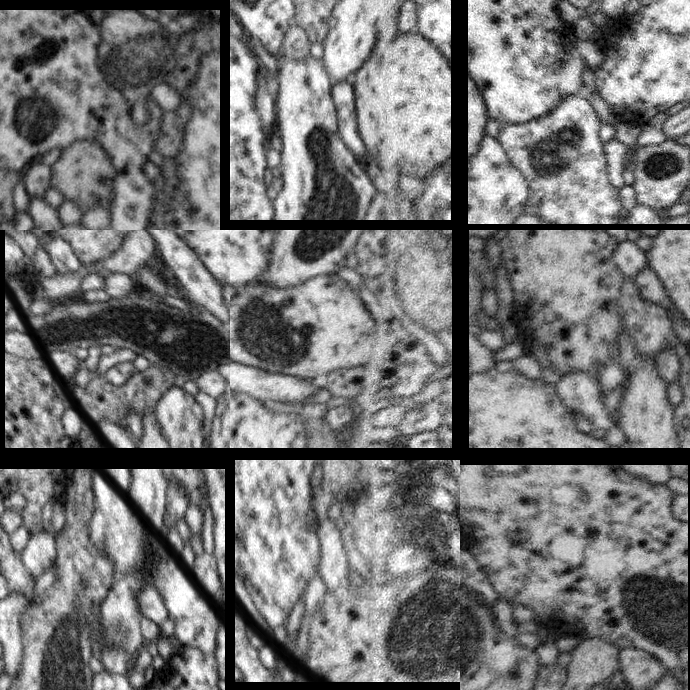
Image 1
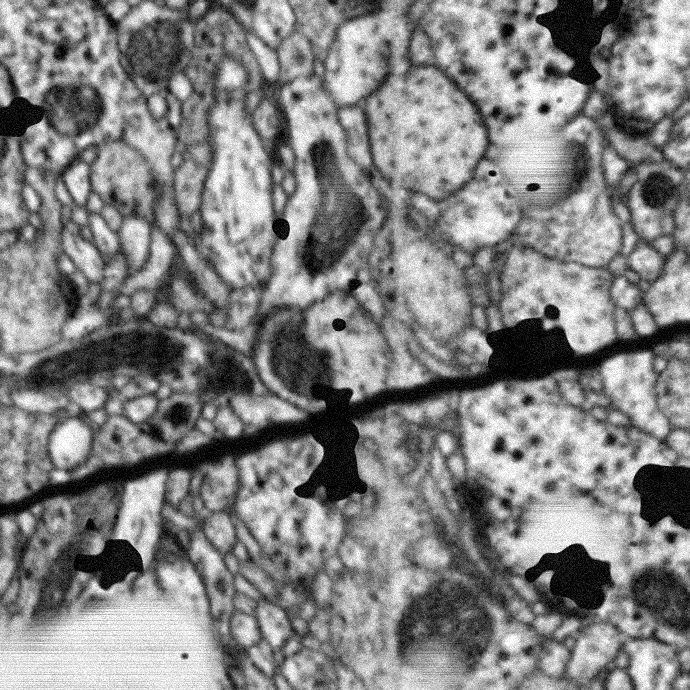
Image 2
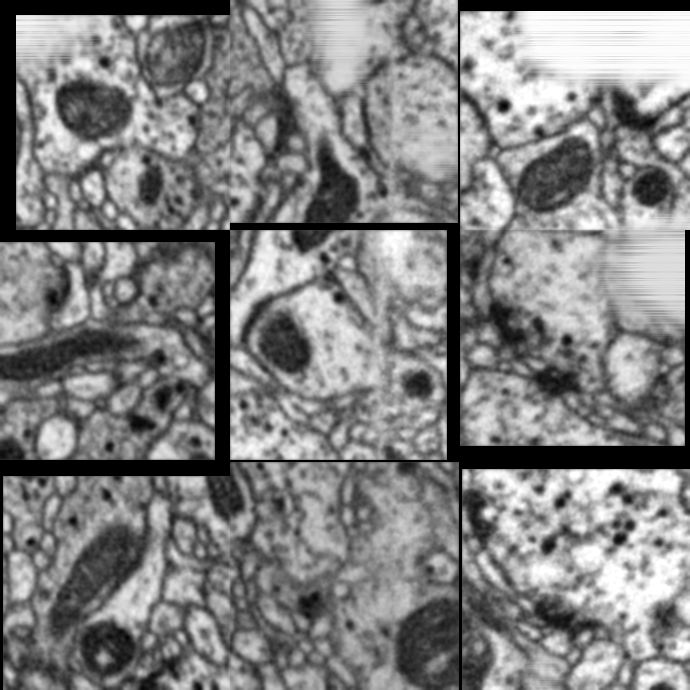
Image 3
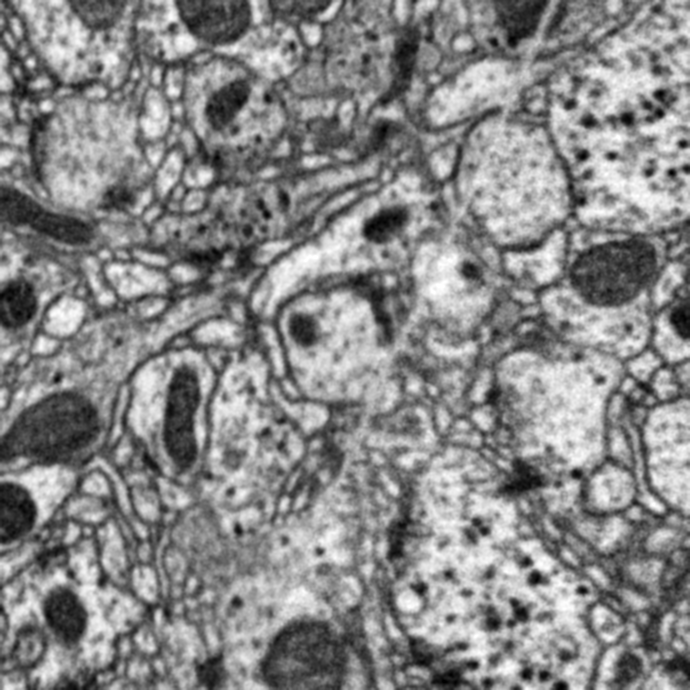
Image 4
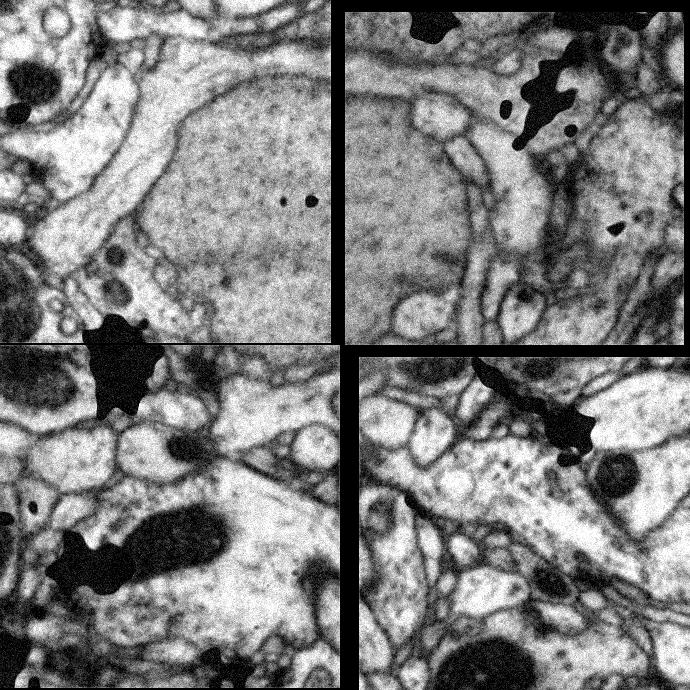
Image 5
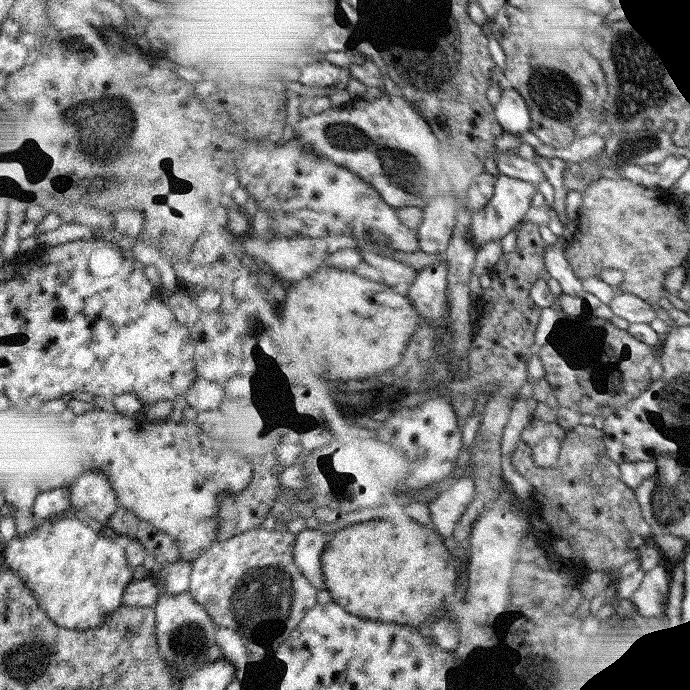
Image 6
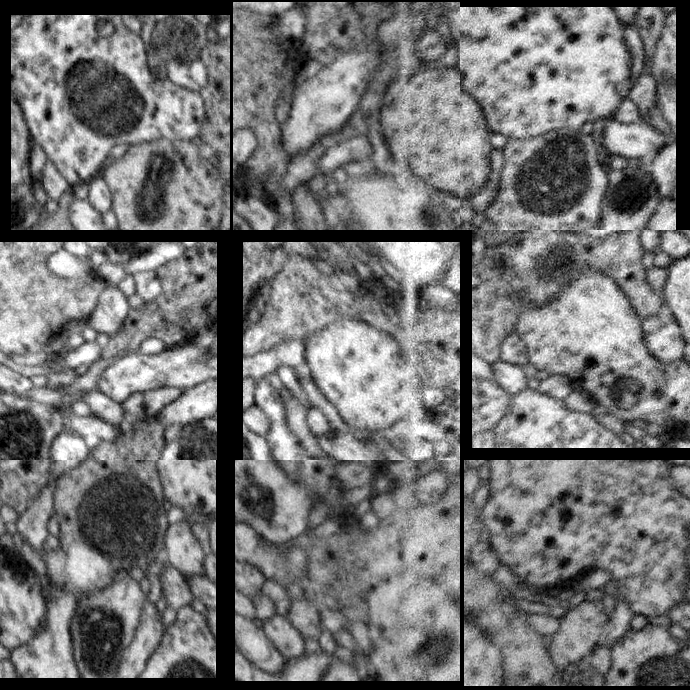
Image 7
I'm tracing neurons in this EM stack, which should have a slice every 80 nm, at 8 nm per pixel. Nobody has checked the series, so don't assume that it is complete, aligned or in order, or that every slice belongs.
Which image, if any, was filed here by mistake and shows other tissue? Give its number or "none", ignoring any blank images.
5

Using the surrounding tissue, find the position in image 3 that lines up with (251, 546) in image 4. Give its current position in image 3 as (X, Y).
(340, 568)

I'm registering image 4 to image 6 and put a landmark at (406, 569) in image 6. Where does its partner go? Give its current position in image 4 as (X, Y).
(502, 170)

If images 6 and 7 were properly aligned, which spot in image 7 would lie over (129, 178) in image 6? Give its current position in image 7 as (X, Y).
(448, 590)

